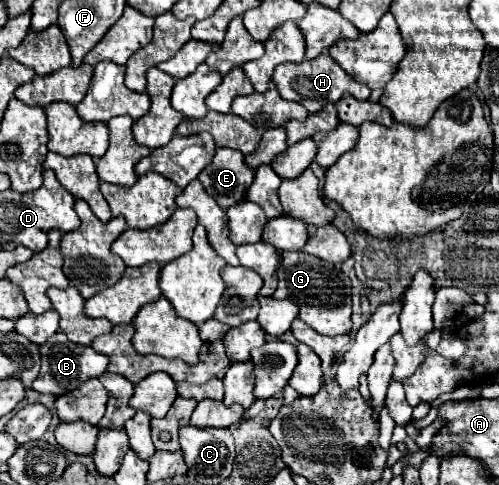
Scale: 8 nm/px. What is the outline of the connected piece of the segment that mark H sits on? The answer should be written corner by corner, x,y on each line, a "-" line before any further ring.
320,55
316,59
306,59
302,63
282,63
274,69
272,81
284,99
304,105
310,113
320,111
328,103
336,103
344,93
352,93
356,99
362,101
370,97
368,85
352,81
352,77
348,77
348,73
344,73
344,69
340,69
340,65
336,65
336,61
332,61
330,55

